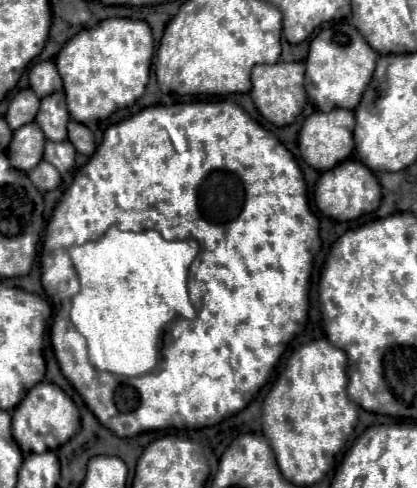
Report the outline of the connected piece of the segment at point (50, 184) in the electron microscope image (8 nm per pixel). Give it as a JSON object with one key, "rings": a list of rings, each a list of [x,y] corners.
{"rings":[[[42,160],[34,170],[28,172],[30,180],[34,182],[34,186],[40,190],[40,192],[48,192],[48,190],[54,190],[60,186],[62,178],[60,178],[60,172],[46,160]]]}

